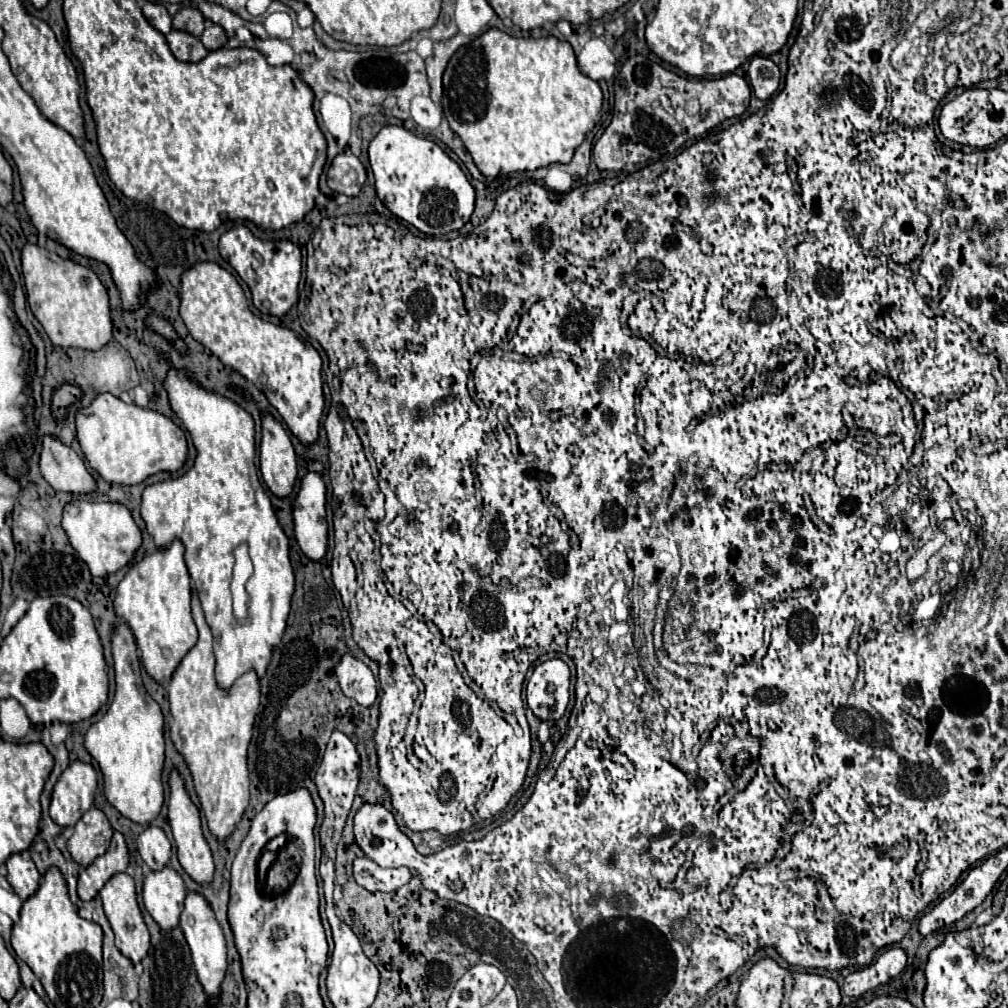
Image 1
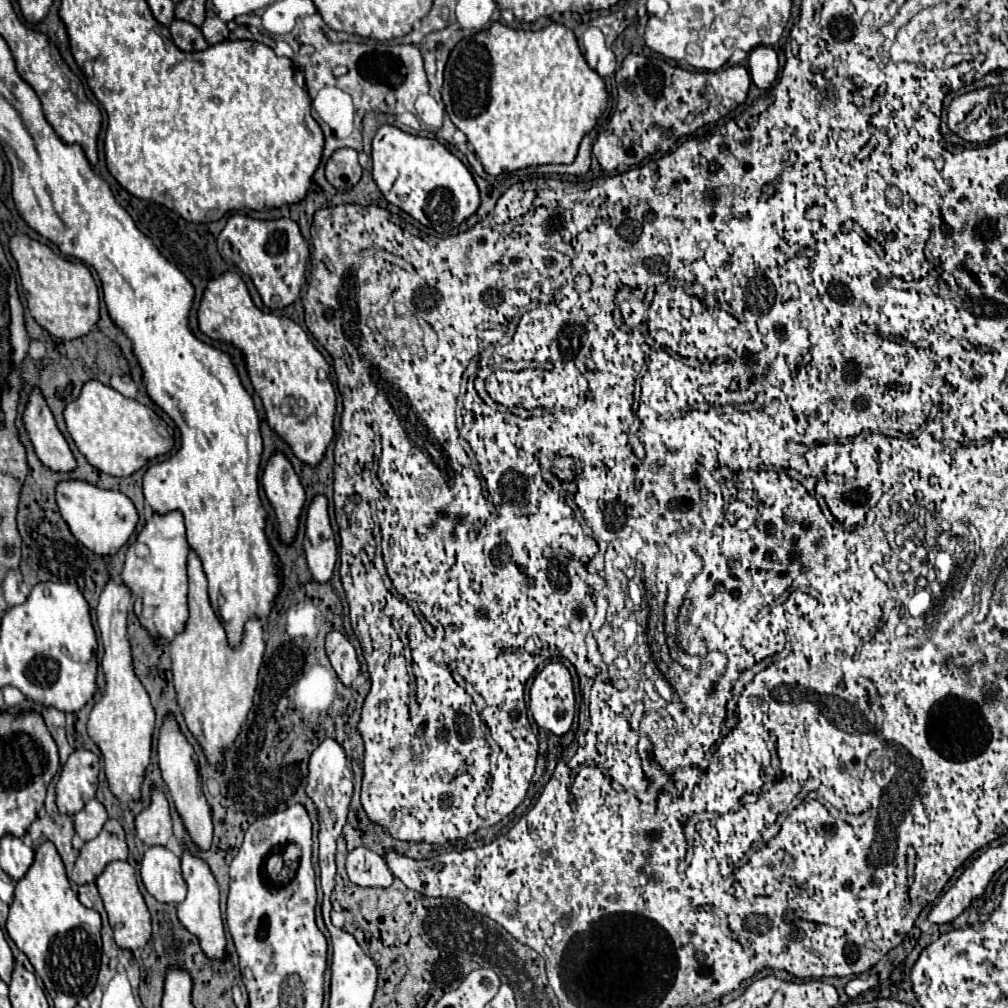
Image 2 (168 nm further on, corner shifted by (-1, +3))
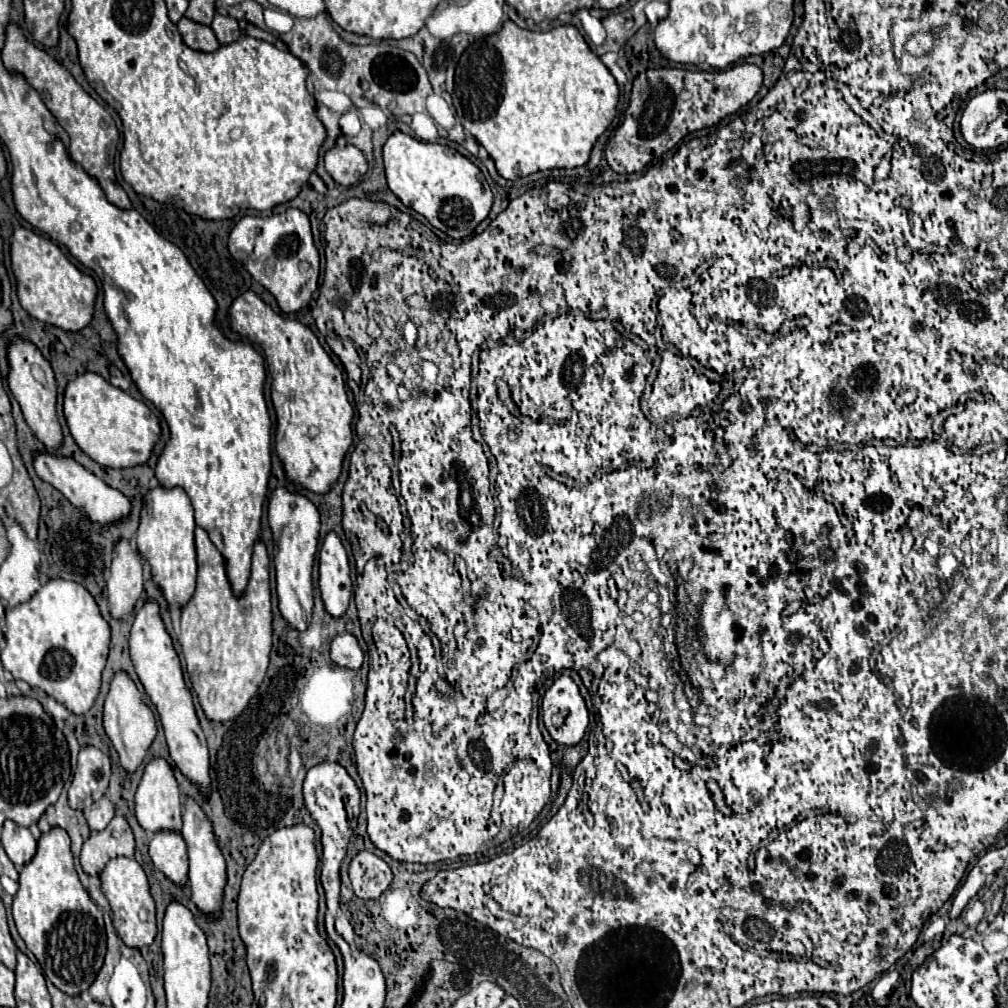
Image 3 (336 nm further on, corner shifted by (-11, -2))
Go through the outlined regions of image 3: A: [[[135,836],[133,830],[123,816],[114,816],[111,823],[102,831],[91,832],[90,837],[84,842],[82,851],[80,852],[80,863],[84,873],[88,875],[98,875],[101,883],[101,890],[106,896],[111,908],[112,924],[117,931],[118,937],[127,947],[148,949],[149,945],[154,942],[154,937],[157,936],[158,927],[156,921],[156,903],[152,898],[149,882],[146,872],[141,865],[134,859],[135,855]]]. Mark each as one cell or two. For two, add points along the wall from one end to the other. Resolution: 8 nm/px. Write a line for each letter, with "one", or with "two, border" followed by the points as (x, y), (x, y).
A: two, border (133, 858), (116, 856), (103, 867), (99, 875)

